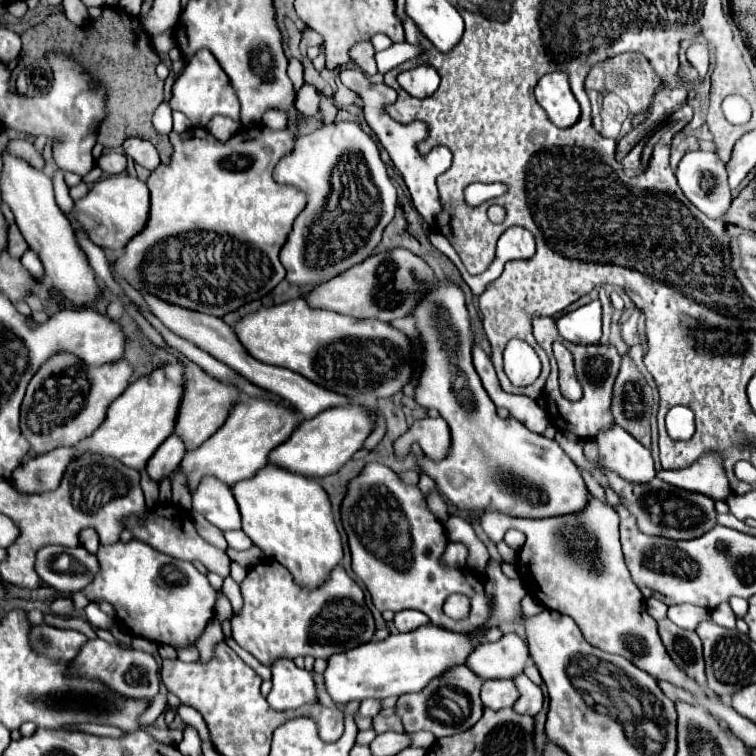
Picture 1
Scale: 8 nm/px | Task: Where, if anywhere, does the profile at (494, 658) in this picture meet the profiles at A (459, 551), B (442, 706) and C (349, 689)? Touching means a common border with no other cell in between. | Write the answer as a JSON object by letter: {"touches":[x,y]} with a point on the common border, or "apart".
{"A":"apart","B":{"touches":[473,672]},"C":{"touches":[469,653]}}

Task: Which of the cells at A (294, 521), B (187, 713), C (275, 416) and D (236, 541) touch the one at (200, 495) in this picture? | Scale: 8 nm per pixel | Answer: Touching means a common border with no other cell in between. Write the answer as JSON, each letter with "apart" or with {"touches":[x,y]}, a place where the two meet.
{"A":{"touches":[237,506]},"B":"apart","C":{"touches":[215,478]},"D":{"touches":[232,530]}}

